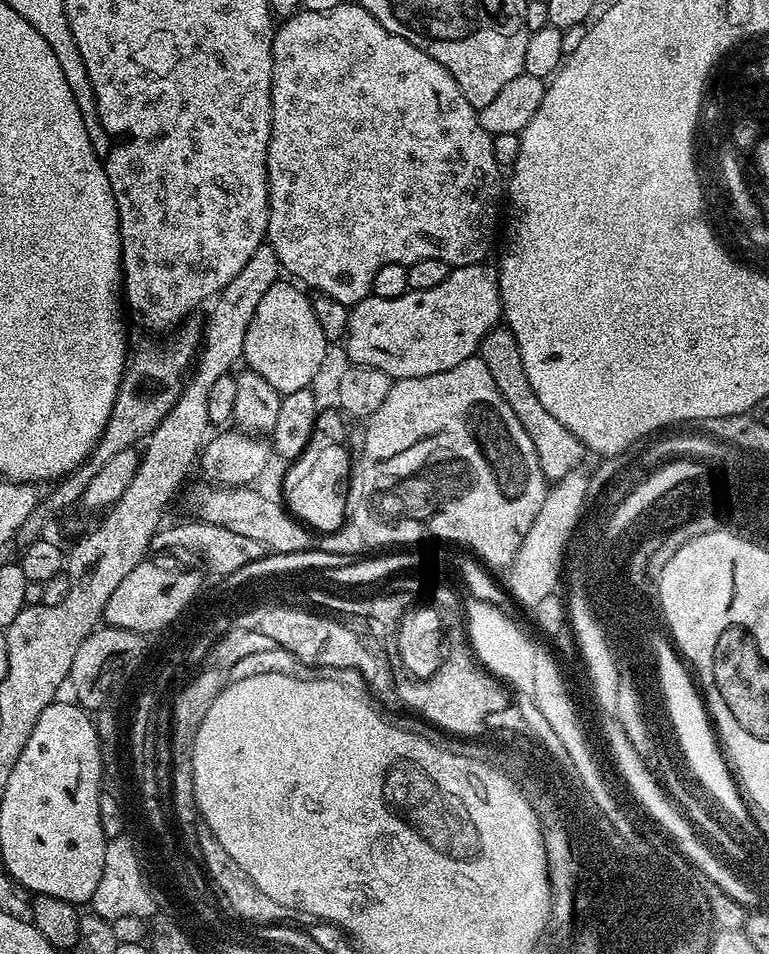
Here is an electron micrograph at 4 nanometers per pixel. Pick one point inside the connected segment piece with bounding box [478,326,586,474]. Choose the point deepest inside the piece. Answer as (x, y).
(499, 349)

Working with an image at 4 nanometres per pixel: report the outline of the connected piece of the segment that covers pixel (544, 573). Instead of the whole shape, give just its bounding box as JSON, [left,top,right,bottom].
[506,467,588,608]

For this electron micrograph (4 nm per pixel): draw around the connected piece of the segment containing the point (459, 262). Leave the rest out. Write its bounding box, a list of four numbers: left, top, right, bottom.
[266,2,502,306]

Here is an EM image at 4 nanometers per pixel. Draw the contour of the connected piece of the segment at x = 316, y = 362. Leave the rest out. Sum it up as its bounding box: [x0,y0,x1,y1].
[242,278,330,394]

